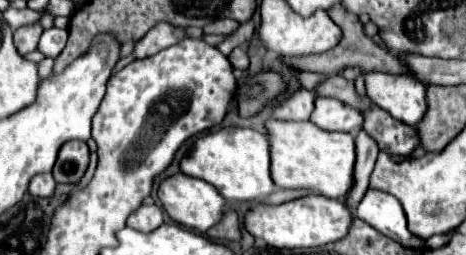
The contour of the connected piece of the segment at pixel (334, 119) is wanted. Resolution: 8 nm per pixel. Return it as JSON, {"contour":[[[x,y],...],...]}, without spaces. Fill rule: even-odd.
{"contour":[[[319,95],[315,97],[315,109],[309,121],[325,131],[357,133],[363,125],[363,115],[339,99]]]}

